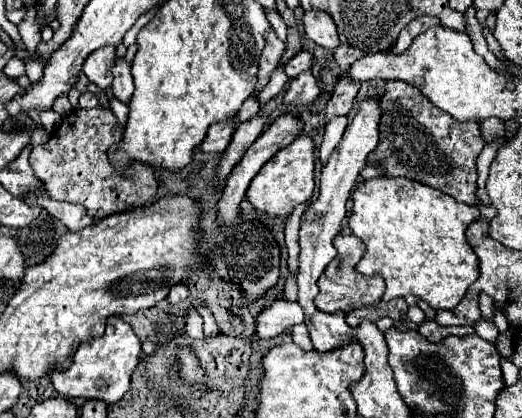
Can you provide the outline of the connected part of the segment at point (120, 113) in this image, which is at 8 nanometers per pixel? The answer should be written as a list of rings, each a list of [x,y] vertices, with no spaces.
[[[107,90],[107,96],[109,96],[109,100],[111,100],[111,110],[113,110],[113,114],[117,116],[119,124],[121,124],[121,126],[125,126],[125,120],[127,120],[127,114],[129,114],[127,104],[123,104],[123,102],[115,100],[115,98],[111,96],[111,90]]]

